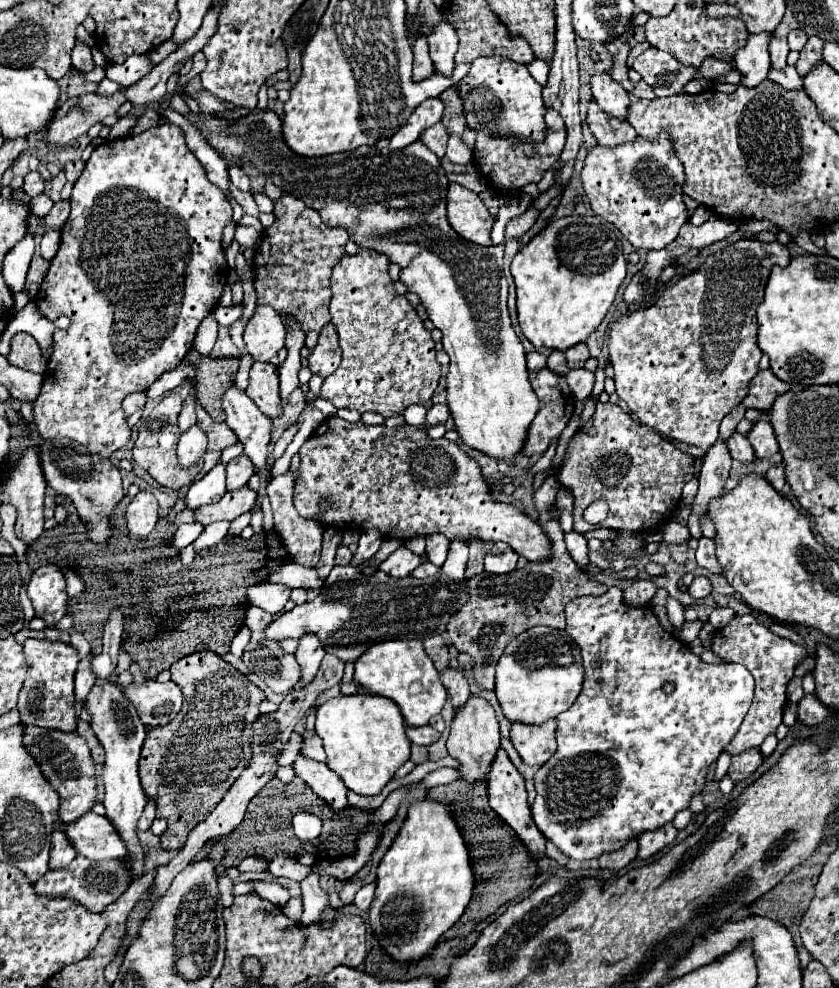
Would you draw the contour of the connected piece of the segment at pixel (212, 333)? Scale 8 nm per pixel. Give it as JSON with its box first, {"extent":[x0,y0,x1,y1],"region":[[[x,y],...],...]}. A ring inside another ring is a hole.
{"extent":[194,312,218,354],"region":[[[210,312],[202,324],[198,326],[198,332],[196,332],[196,342],[194,342],[194,348],[200,352],[200,354],[210,354],[214,342],[216,342],[216,336],[218,336],[218,322],[214,318],[214,312]]]}

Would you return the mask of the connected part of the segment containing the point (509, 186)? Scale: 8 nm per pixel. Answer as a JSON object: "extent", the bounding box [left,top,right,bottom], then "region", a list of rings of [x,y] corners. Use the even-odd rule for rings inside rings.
{"extent":[474,108,566,194],"region":[[[550,108],[546,112],[546,122],[548,136],[542,146],[530,146],[530,142],[514,142],[514,146],[510,146],[506,138],[486,138],[486,134],[478,134],[474,146],[474,164],[478,166],[480,174],[490,182],[490,186],[494,186],[500,194],[514,194],[530,182],[540,182],[544,172],[550,170],[558,160],[558,154],[566,144],[566,128],[562,126],[562,118],[558,118],[558,114],[554,114],[554,110]]]}

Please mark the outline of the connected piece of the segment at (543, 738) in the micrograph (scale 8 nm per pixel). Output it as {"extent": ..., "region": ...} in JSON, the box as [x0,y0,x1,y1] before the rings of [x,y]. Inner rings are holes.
{"extent":[510,720,556,766],"region":[[[548,720],[540,726],[512,724],[510,740],[518,750],[520,758],[528,766],[542,766],[556,752],[554,730],[556,730],[556,720]]]}

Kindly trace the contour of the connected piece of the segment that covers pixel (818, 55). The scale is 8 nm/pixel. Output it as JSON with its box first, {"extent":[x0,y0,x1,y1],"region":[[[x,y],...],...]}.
{"extent":[796,36,822,76],"region":[[[810,36],[804,48],[800,50],[800,60],[796,62],[796,70],[800,76],[804,76],[816,62],[822,60],[822,40],[818,36]]]}

